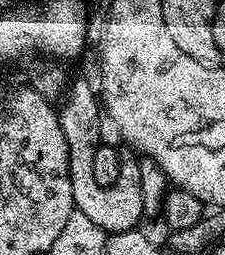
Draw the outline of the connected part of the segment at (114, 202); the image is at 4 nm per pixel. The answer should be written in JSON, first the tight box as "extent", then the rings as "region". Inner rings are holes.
{"extent":[58,82,145,234],"region":[[[78,82],[69,87],[65,98],[61,101],[58,111],[60,113],[60,125],[63,128],[63,134],[66,135],[67,142],[67,160],[70,166],[70,186],[72,194],[72,202],[75,211],[86,214],[86,218],[90,218],[90,222],[94,222],[94,226],[98,226],[106,234],[117,234],[141,227],[140,220],[145,219],[142,210],[142,178],[140,177],[140,161],[137,153],[132,150],[124,150],[120,152],[120,177],[118,182],[114,182],[110,186],[103,188],[98,186],[98,182],[94,182],[94,170],[91,164],[94,163],[94,155],[96,149],[100,148],[103,141],[102,137],[102,108],[97,93],[84,82]]]}

